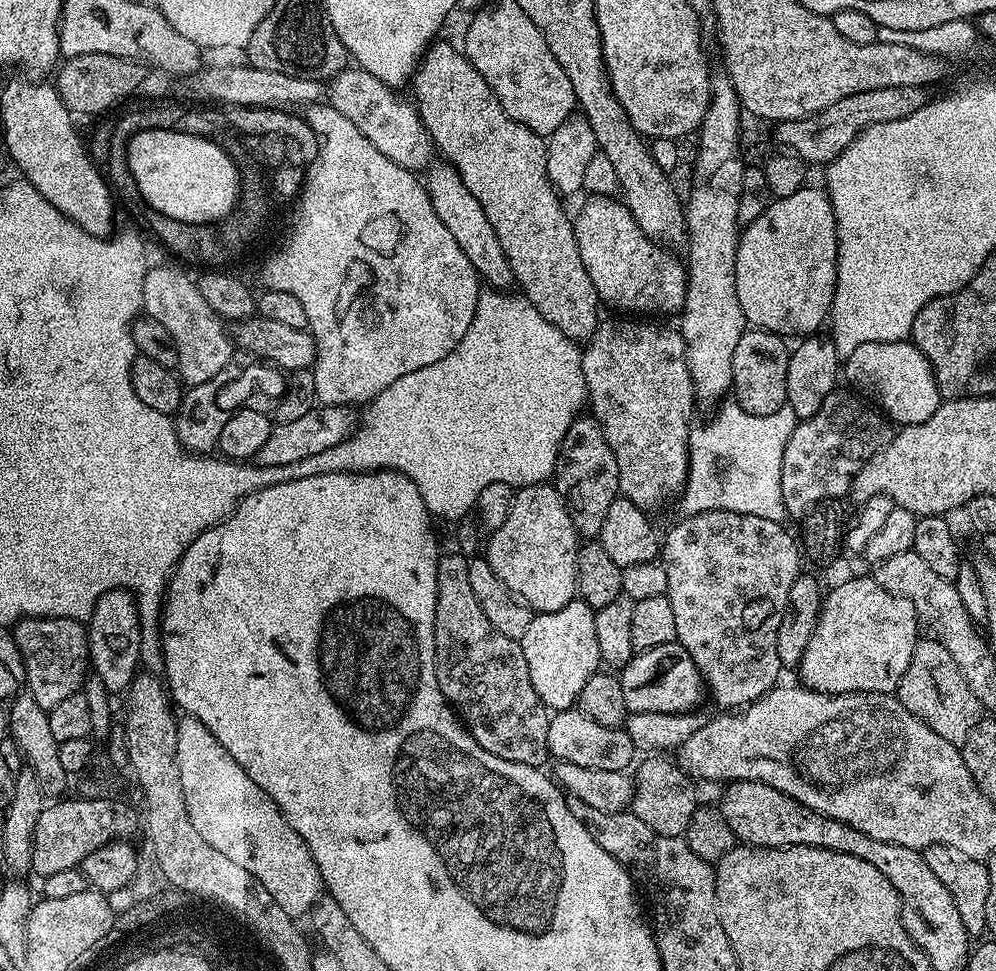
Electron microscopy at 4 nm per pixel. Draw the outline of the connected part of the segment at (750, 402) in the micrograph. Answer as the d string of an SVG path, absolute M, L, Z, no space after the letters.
M749 327L738 338L738 346L734 350L732 363L732 386L730 389L735 403L742 406L744 412L750 414L774 414L774 410L785 407L786 398L786 370L790 348L785 337L777 336L764 328Z

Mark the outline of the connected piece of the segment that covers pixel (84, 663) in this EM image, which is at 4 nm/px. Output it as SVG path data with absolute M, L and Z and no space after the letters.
M25 616L11 629L24 663L26 692L46 713L59 706L70 694L85 686L84 675L90 672L88 630L79 620L57 616Z

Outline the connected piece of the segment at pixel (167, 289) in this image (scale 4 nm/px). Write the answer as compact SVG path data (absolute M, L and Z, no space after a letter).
M149 267L142 282L142 298L144 299L143 311L154 317L158 322L162 322L162 326L166 326L176 340L178 362L180 363L178 375L185 385L191 386L210 382L214 378L214 374L221 372L232 361L234 341L229 329L225 327L216 312L210 310L210 306L206 306L206 298L202 298L202 294L197 290L196 280L193 277L188 277L186 273L179 272L176 268Z

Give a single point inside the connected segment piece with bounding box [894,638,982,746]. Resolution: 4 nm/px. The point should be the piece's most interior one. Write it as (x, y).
(933, 689)

